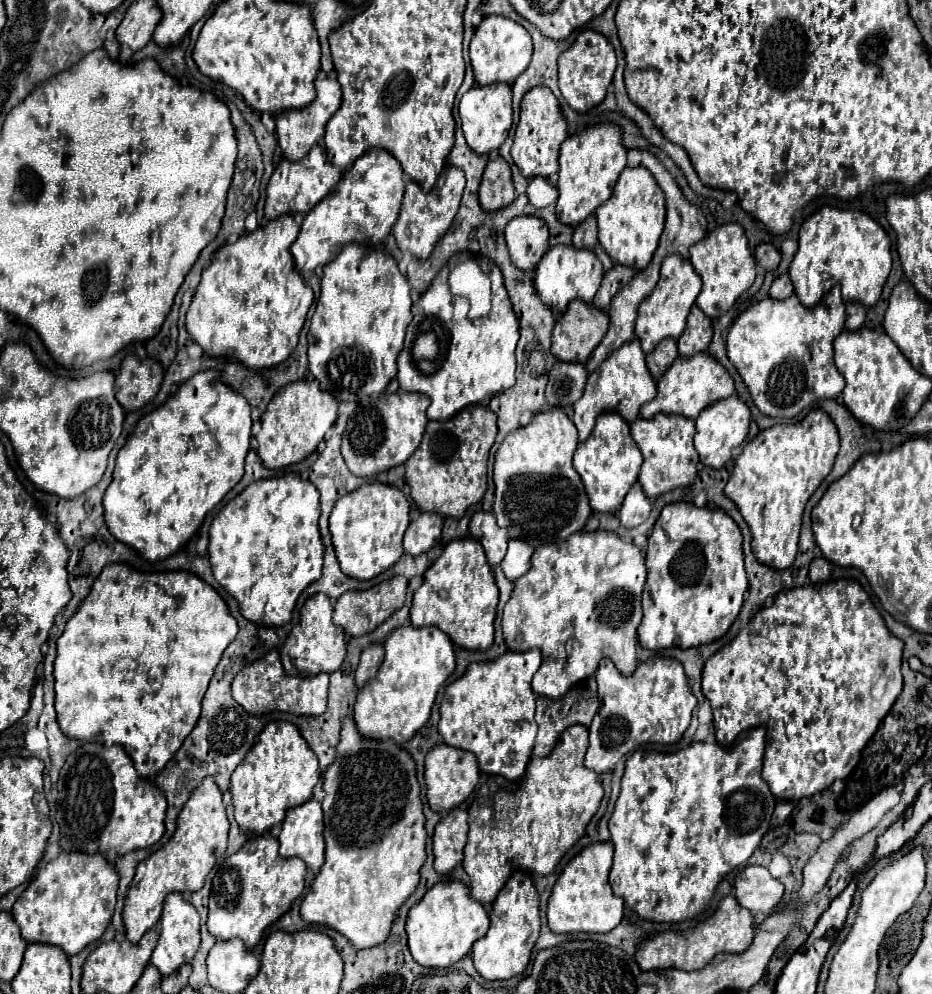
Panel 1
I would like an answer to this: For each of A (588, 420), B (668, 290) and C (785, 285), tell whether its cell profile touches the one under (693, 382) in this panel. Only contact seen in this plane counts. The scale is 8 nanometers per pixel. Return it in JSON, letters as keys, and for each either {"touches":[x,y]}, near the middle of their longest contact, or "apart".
{"A":{"touches":[649,401]},"B":"apart","C":"apart"}

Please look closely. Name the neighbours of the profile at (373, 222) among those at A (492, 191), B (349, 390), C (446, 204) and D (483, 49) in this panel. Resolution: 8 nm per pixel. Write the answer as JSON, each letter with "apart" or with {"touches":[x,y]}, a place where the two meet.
{"A":"apart","B":{"touches":[345,245]},"C":{"touches":[400,208]},"D":"apart"}

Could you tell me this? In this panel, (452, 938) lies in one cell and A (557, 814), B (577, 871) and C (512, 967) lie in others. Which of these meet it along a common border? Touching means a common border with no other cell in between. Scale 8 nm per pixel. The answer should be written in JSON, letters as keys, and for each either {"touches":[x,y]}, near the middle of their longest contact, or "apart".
{"A":{"touches":[473,897]},"B":"apart","C":{"touches":[484,935]}}

